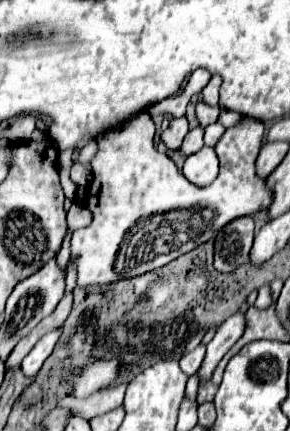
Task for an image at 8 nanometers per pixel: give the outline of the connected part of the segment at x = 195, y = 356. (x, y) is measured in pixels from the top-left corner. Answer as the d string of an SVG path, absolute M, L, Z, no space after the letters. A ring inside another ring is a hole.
M200 344L194 350L179 360L181 370L188 376L195 374L200 367L206 353L206 346Z

